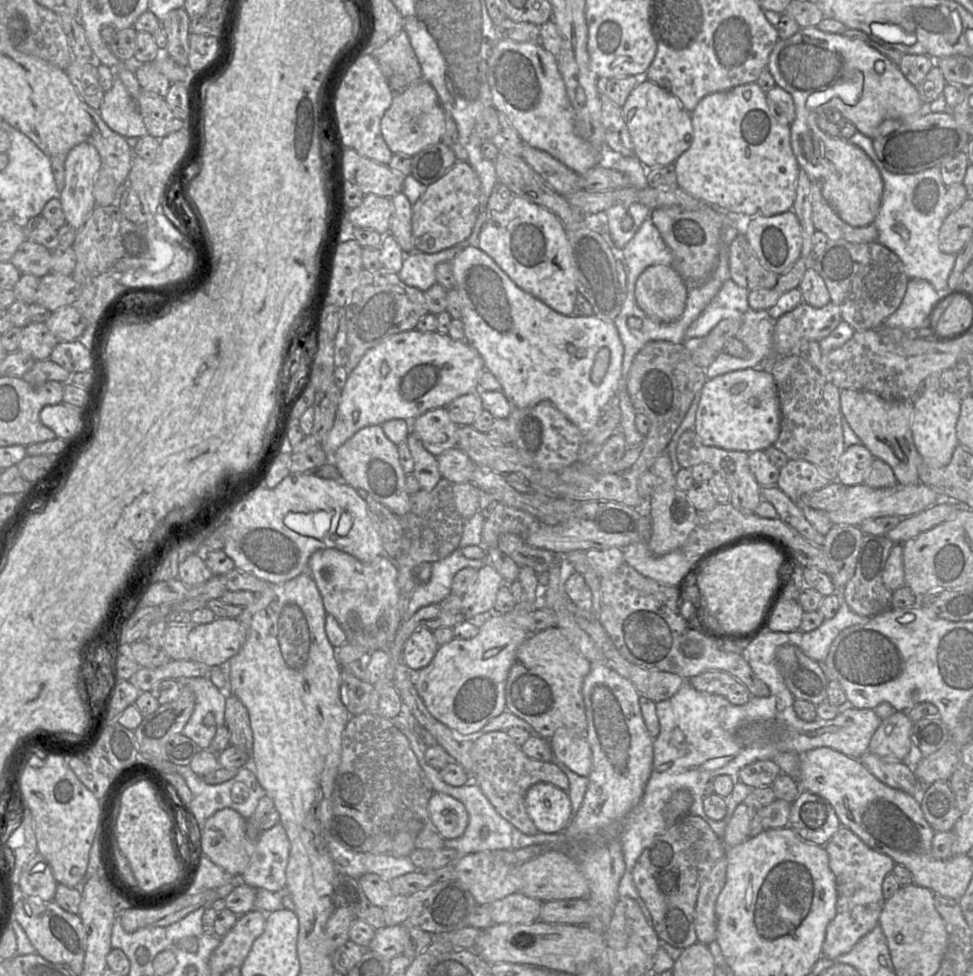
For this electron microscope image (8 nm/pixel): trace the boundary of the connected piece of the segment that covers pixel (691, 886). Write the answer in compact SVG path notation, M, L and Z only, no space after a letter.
M687 814L666 831L654 838L644 849L632 871L633 882L653 919L653 928L659 938L671 946L686 949L698 942L695 931L695 908L701 884L713 866L725 856L726 846L699 816Z

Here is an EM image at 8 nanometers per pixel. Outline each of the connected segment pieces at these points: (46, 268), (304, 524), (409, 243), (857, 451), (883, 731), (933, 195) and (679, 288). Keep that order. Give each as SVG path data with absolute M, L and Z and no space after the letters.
M25 240L10 262L22 273L38 278L51 273L51 252L43 245Z
M320 510L307 514L289 513L284 518L284 524L293 531L313 536L323 540L330 528L334 510Z
M401 191L391 197L393 213L391 216L390 234L404 252L415 248L412 232L412 204Z
M863 444L846 447L839 459L837 481L847 487L863 484L874 459Z
M895 711L882 720L869 743L869 752L888 763L902 762L909 753L913 722L905 711Z
M857 131L847 140L865 151L879 169L884 189L879 212L873 222L878 230L878 240L893 251L902 261L909 280L927 280L936 291L948 288L948 278L955 265L957 254L944 253L939 248L939 230L950 214L947 204L947 186L939 166L913 174L896 174L885 168L873 148L873 139Z
M667 264L647 267L635 284L638 306L655 321L671 323L684 312L688 290L685 281Z

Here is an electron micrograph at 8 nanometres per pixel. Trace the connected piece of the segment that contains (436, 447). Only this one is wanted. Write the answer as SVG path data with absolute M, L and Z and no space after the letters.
M446 407L429 410L411 422L411 433L416 433L426 450L436 457L457 447L458 428Z

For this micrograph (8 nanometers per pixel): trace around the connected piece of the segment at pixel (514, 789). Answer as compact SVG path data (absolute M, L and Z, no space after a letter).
M505 731L488 732L476 739L471 757L474 762L471 783L477 784L498 813L524 834L539 833L525 806L525 795L532 785L546 782L569 791L569 779L557 764L528 757Z

